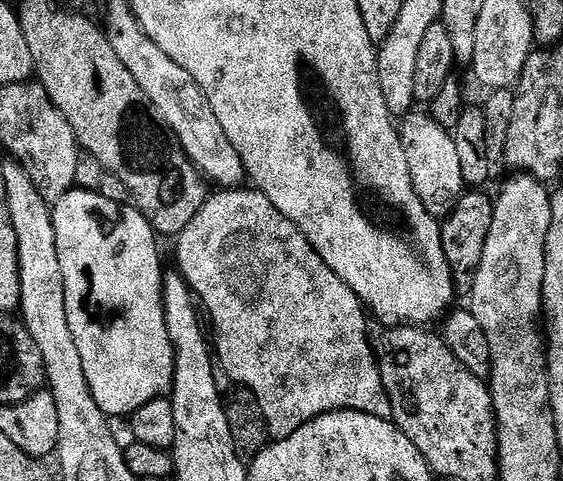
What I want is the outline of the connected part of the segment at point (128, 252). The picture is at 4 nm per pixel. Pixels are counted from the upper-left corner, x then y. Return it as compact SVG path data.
M74 187L65 192L63 198L59 198L52 205L53 225L55 226L55 250L59 250L59 270L63 270L63 286L65 287L65 305L67 306L67 326L71 326L71 334L75 337L75 346L79 350L79 358L83 360L83 374L87 376L87 386L105 415L121 415L132 417L147 402L162 399L172 389L173 367L175 358L174 348L171 346L171 334L167 334L167 318L163 310L163 278L166 269L161 268L161 252L157 249L159 237L154 232L147 218L132 203L120 204L103 198L100 192L85 192L83 189Z

